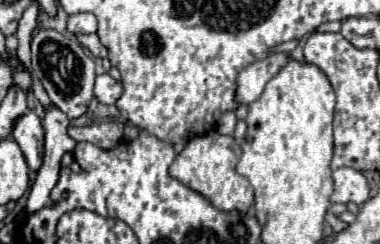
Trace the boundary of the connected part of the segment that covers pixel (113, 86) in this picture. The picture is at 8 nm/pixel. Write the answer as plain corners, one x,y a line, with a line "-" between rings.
103,73
95,79
95,89
93,89
95,97
105,103
105,105
115,105
117,99
123,95
123,85
119,81
115,81
111,75

